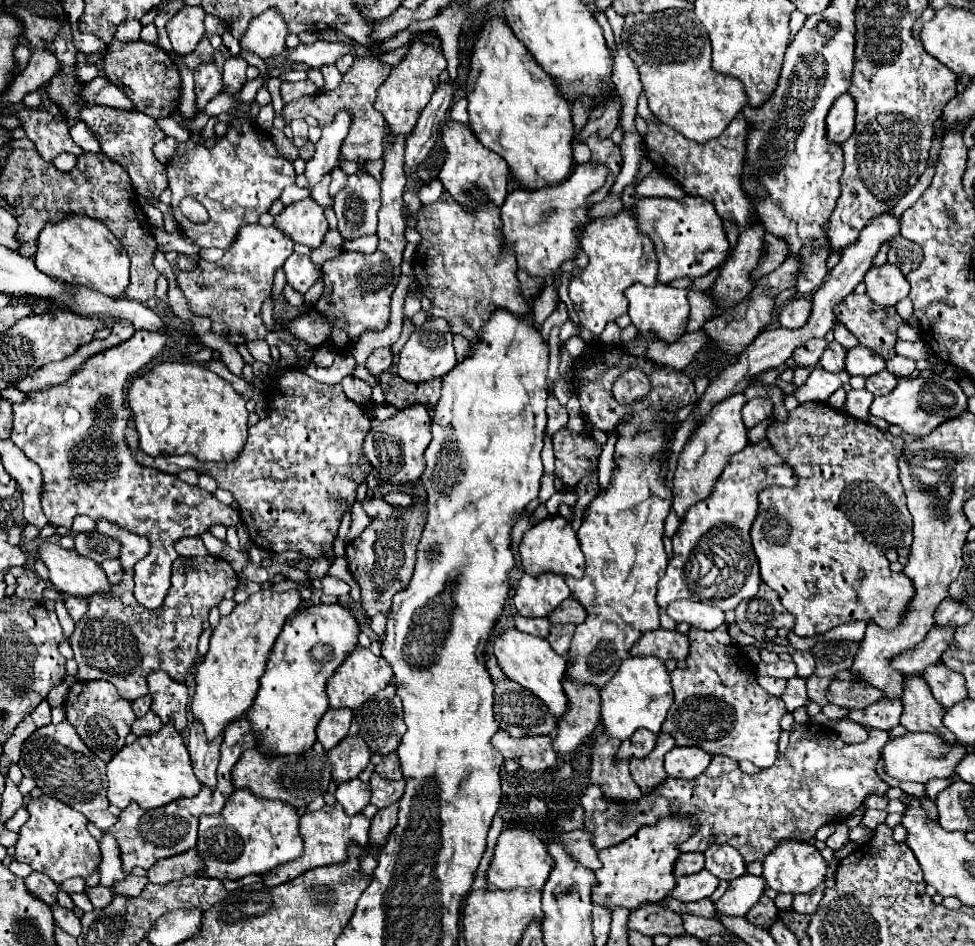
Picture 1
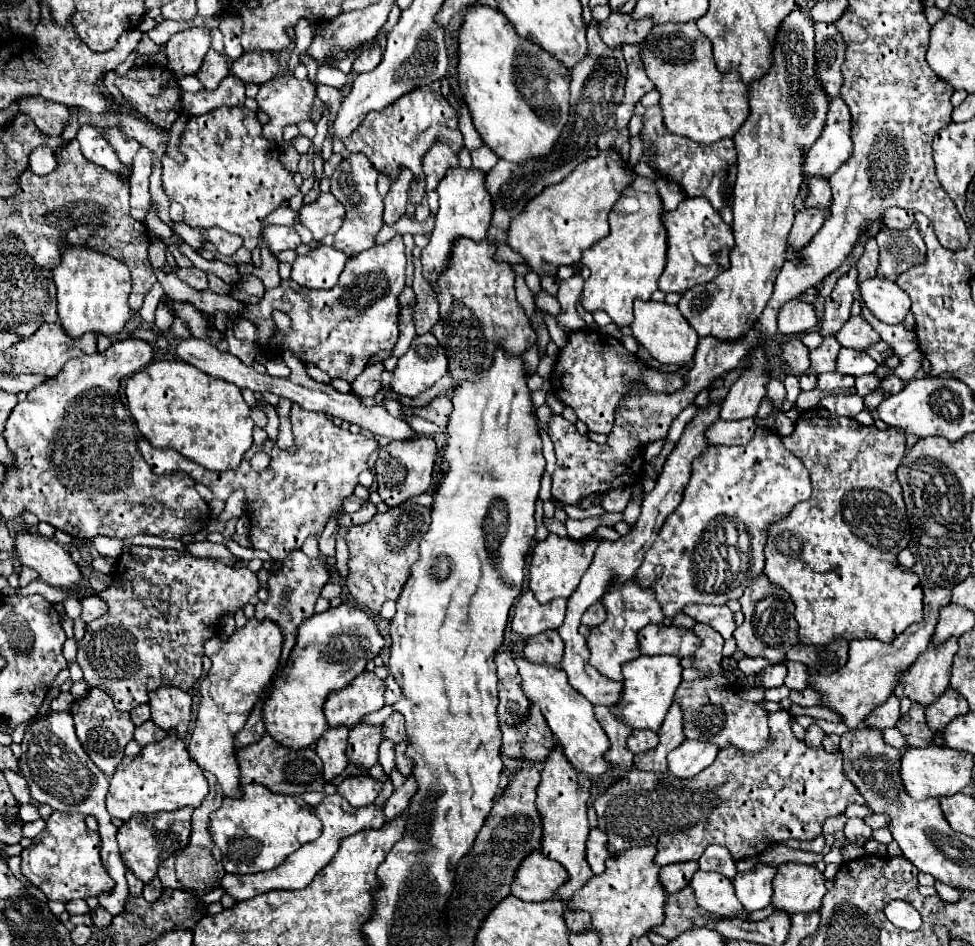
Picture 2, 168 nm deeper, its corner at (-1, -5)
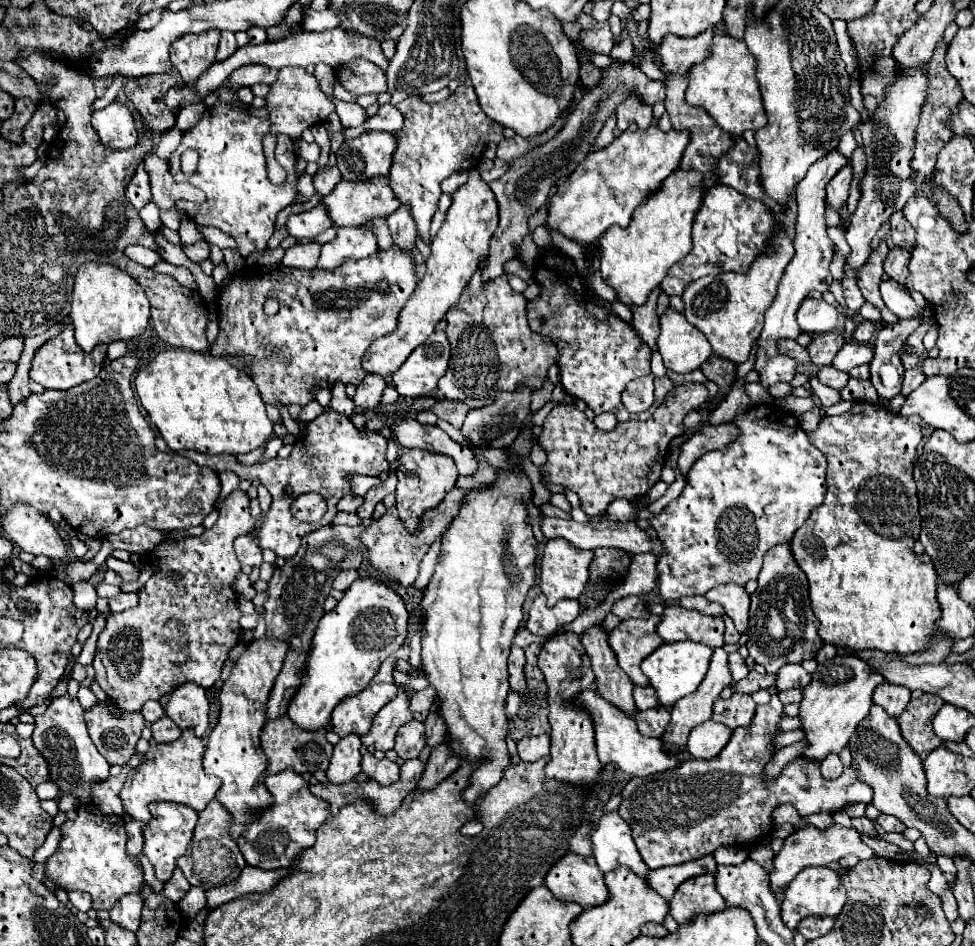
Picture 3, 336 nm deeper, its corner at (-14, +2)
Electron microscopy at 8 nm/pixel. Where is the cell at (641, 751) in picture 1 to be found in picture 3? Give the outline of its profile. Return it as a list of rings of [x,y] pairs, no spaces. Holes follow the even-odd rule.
[[[654,707],[648,711],[640,711],[640,715],[636,715],[634,719],[636,719],[638,731],[644,737],[662,737],[670,723],[670,713],[666,709]]]

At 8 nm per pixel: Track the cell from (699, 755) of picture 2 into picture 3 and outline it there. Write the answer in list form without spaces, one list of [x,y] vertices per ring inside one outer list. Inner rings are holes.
[[[706,721],[700,727],[694,727],[688,737],[688,753],[696,759],[714,759],[724,745],[728,743],[732,729],[724,727],[722,723]]]

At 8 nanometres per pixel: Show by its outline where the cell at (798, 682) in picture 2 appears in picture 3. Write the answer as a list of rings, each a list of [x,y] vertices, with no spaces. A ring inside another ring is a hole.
[[[784,665],[780,669],[776,687],[780,691],[792,689],[792,687],[806,687],[808,685],[808,679],[812,679],[812,675],[802,665]]]

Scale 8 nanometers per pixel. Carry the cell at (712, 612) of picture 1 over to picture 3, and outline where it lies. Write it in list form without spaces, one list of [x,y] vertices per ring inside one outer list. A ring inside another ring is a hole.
[[[724,585],[724,587],[716,587],[712,591],[708,591],[704,595],[708,601],[720,603],[724,607],[724,611],[734,619],[734,625],[740,633],[746,631],[748,627],[748,607],[750,607],[750,597],[744,591],[744,587],[740,585]]]

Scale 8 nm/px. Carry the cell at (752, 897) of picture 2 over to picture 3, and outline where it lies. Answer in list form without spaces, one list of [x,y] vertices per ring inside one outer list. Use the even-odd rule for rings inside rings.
[[[808,825],[800,831],[796,831],[794,835],[790,835],[784,841],[782,851],[778,855],[774,855],[772,871],[768,873],[770,889],[772,889],[772,893],[778,893],[798,875],[800,869],[804,869],[808,865],[828,865],[828,863],[838,861],[840,857],[846,857],[846,855],[856,855],[858,859],[868,859],[868,857],[874,855],[874,851],[862,841],[862,837],[858,835],[856,829],[846,829],[842,825],[832,825],[830,829],[820,831],[814,825]]]

